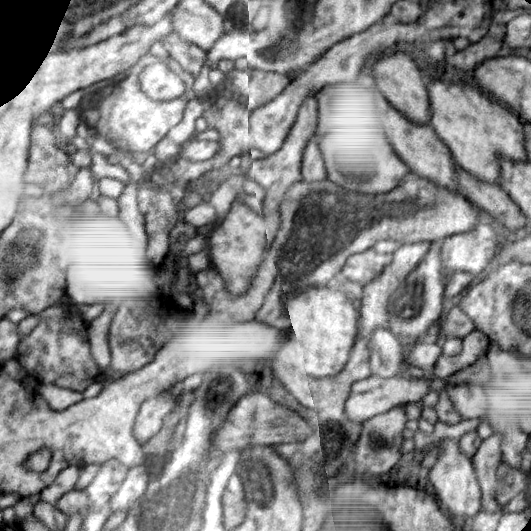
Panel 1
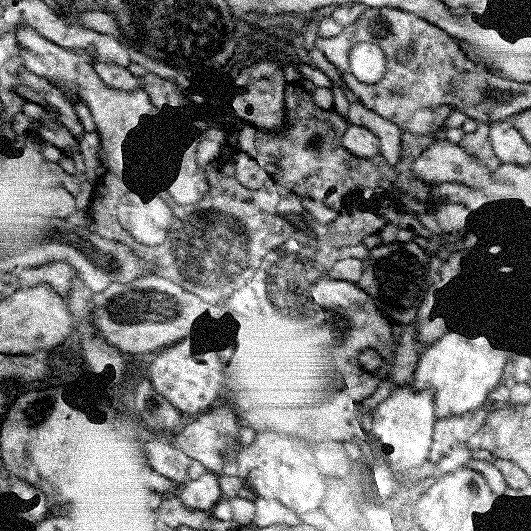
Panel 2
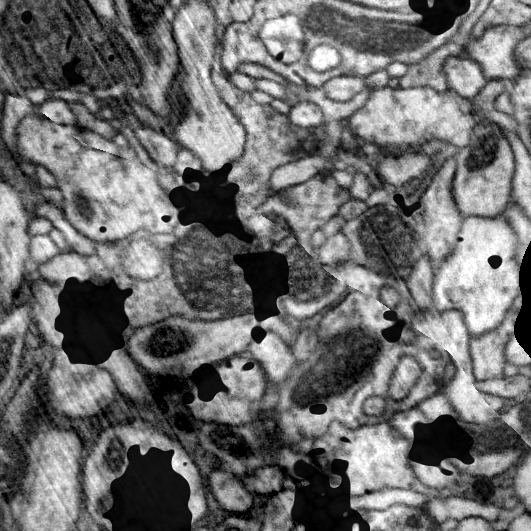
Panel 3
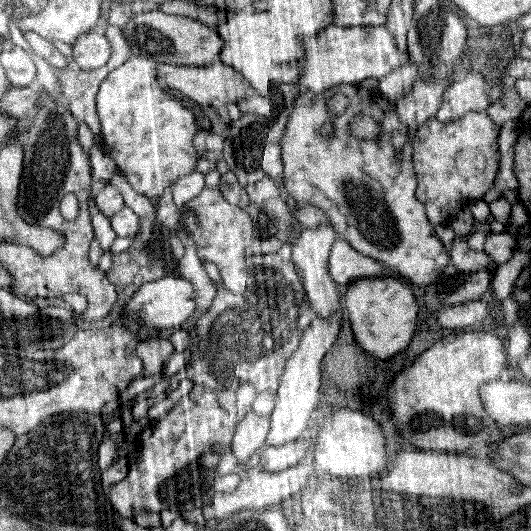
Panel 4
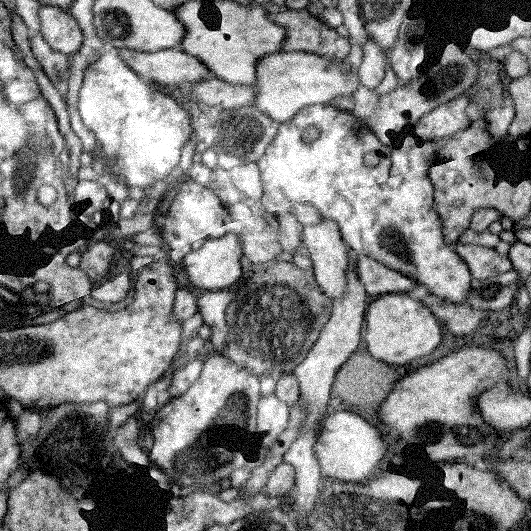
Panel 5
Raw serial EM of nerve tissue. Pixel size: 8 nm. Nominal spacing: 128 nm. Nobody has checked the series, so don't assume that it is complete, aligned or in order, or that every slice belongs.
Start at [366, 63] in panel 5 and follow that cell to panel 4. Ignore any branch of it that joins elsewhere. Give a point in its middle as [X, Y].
[399, 17]

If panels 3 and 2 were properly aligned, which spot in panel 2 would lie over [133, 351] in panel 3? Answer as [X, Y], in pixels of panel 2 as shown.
[104, 303]

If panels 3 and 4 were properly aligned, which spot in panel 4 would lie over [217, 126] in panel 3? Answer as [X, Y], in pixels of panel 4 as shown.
[137, 309]

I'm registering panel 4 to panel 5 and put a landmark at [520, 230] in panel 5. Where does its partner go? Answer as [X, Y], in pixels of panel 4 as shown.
[502, 219]

